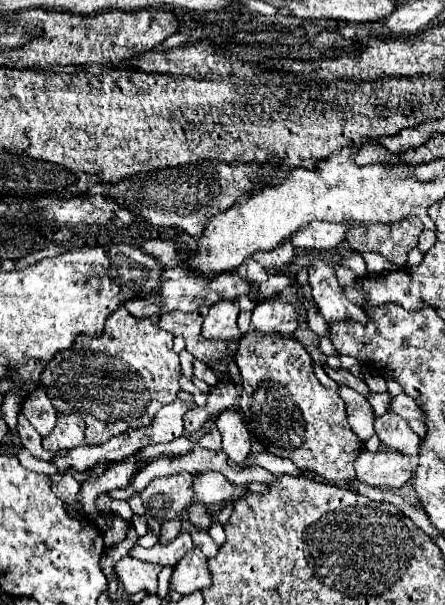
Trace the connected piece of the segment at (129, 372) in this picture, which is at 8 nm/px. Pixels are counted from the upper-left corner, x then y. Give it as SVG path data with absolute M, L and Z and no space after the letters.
M117 308L113 316L107 318L101 338L79 336L69 350L55 354L55 358L47 362L41 374L41 384L45 386L47 396L53 398L57 412L83 414L83 420L87 424L87 444L97 446L129 428L147 426L157 410L177 398L179 372L181 364L179 356L173 352L173 336L159 328L159 316L147 316L137 320L123 308Z

